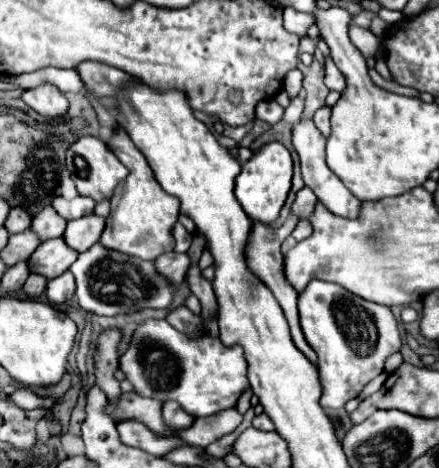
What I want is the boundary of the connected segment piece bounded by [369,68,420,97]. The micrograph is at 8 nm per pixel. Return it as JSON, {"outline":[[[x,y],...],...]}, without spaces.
{"outline":[[[374,68],[369,69],[369,75],[375,84],[390,92],[408,97],[418,97],[420,95],[420,92],[413,88],[401,86],[395,81],[385,80]]]}

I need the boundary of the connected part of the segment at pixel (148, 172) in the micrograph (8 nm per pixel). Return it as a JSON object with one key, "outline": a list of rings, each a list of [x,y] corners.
{"outline":[[[117,124],[117,128],[111,132],[107,144],[109,150],[113,150],[121,160],[121,164],[125,164],[129,176],[117,186],[117,192],[111,198],[111,214],[107,216],[107,226],[99,242],[105,244],[105,248],[113,248],[141,260],[155,260],[157,256],[171,252],[175,246],[173,226],[179,218],[179,200],[175,196],[169,196],[157,184],[149,162],[145,160],[143,152],[129,140],[129,134],[121,124]]]}

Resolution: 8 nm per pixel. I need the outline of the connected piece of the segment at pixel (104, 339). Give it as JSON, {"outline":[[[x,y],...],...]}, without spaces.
{"outline":[[[109,328],[99,338],[99,352],[95,356],[97,362],[97,380],[95,384],[107,394],[109,400],[117,400],[121,396],[119,382],[113,378],[113,372],[119,368],[119,354],[117,354],[117,342],[119,342],[119,330]]]}

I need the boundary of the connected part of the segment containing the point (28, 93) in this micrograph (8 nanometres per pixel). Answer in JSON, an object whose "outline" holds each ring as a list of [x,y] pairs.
{"outline":[[[43,84],[33,90],[25,90],[25,94],[21,98],[27,106],[31,106],[35,112],[39,112],[41,116],[47,116],[47,118],[57,118],[57,116],[61,118],[69,110],[67,98],[51,84]]]}

